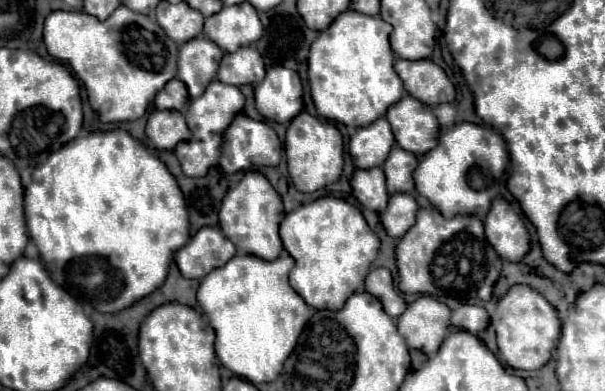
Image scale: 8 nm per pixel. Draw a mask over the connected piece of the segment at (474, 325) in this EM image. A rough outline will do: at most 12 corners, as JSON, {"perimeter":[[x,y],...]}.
{"perimeter":[[461,305],[451,325],[479,333],[489,325],[489,315],[479,305]]}

